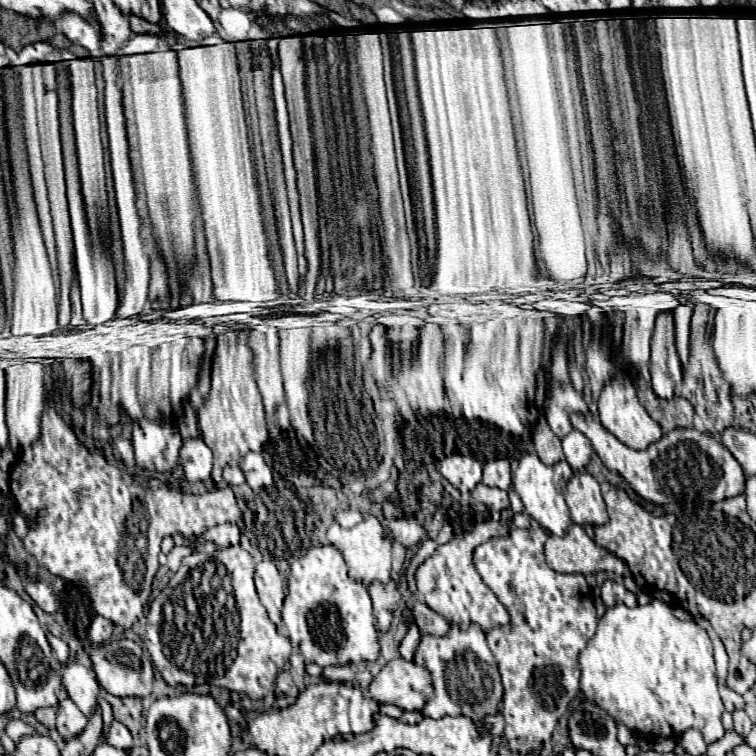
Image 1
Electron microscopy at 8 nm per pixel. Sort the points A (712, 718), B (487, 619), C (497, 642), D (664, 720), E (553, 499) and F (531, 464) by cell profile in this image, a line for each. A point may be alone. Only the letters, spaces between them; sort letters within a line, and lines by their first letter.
A D
B
C
E F

